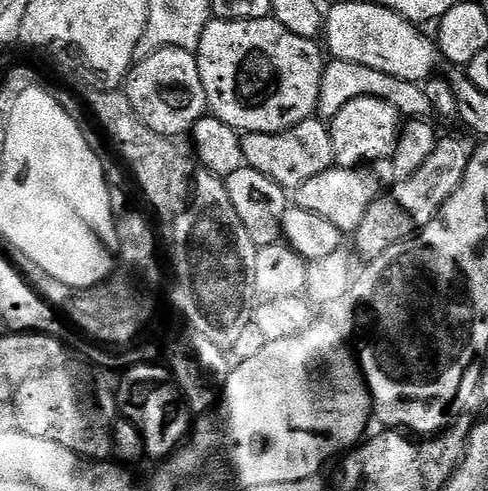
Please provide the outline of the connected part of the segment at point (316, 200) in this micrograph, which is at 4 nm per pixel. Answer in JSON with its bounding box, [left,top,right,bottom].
[295,158,398,233]

